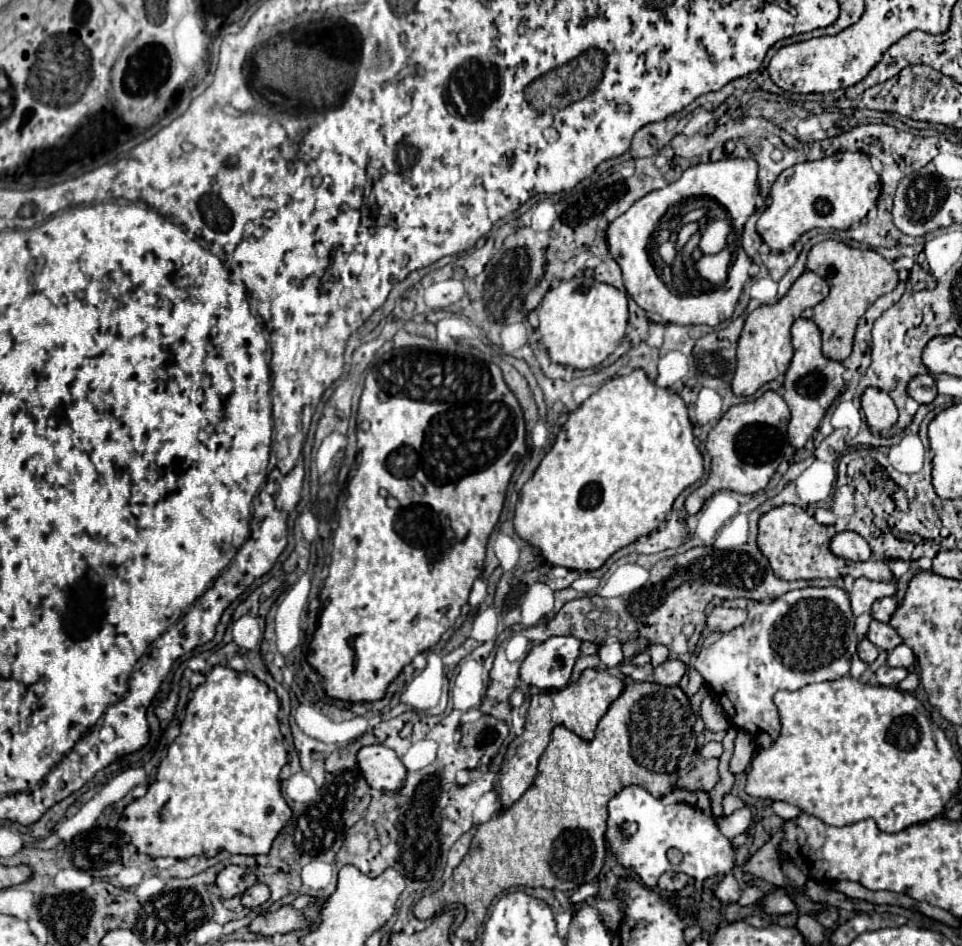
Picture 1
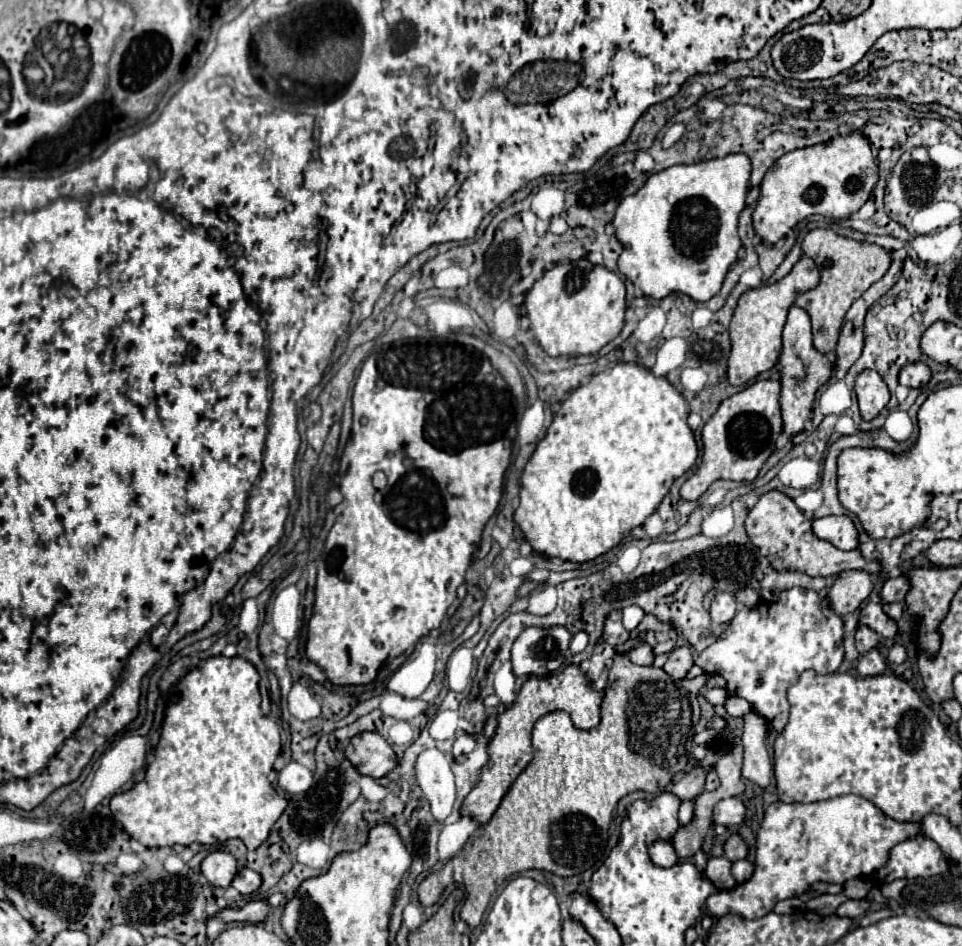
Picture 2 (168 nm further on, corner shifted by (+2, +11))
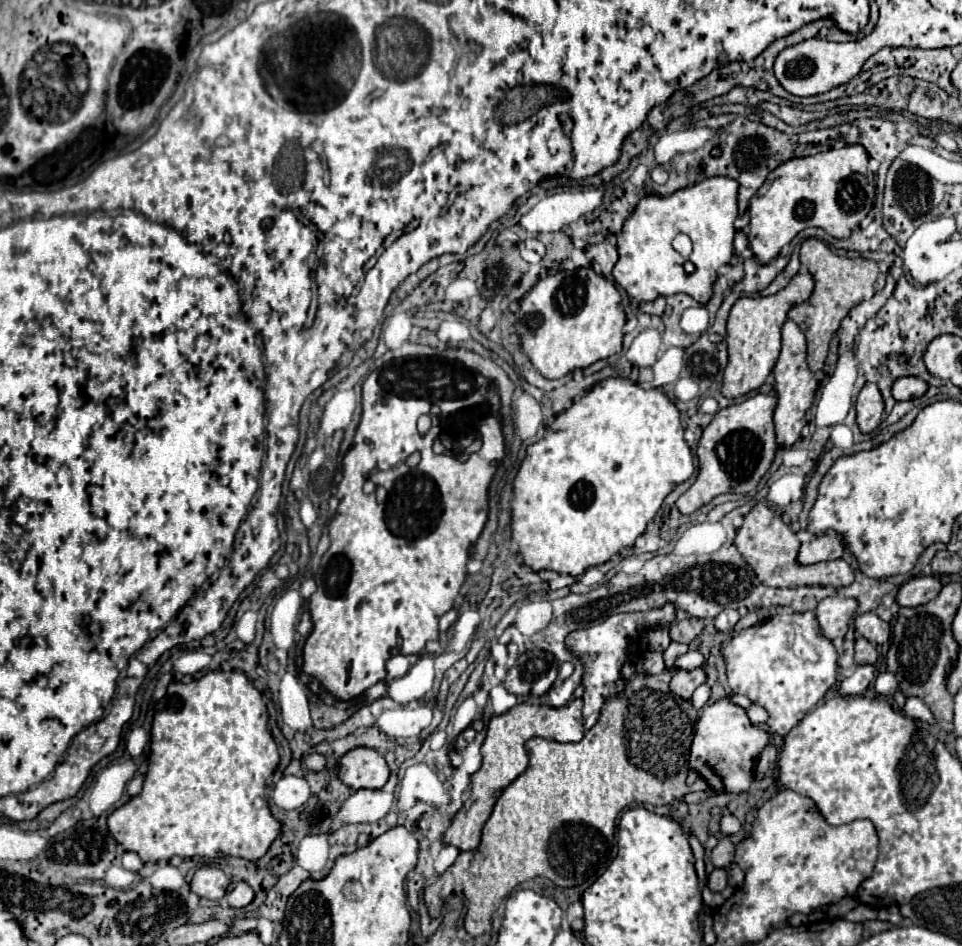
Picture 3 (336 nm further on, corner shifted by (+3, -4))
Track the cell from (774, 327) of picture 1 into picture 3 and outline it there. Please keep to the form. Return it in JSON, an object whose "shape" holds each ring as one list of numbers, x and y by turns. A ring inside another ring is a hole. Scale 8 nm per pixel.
{"shape":[[798,272,786,288,766,298,738,298,728,316,728,366,724,370,722,394,726,398,738,398,752,390,758,390,770,376,780,354,780,330,786,322,786,314,792,306,810,298,814,280,808,272]]}

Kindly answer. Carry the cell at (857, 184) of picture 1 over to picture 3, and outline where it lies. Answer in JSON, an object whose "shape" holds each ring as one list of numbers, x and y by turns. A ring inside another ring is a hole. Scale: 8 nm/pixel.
{"shape":[[852,144,806,158,790,158,774,168,750,200,748,240,754,258,770,262,804,228,824,228,834,238,848,238,874,204,874,174,868,170,864,146]]}

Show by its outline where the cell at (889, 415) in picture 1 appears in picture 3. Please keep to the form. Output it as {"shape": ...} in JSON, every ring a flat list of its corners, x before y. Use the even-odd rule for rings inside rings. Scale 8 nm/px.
{"shape":[[864,384,856,400,856,420,860,432,870,434,874,428,878,428,878,424,882,422,882,410,884,410,884,400,882,394,878,392,878,386]]}

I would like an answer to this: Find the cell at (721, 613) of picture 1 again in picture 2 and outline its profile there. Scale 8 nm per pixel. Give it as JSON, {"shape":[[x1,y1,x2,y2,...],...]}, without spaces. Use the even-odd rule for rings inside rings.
{"shape":[[717,593,711,601,711,607,709,607,709,615,711,615,711,621,721,625,721,623,729,623,737,613,737,601,731,593]]}

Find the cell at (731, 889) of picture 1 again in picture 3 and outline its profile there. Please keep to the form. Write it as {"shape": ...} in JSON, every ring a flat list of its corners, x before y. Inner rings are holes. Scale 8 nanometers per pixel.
{"shape":[[714,868,714,872,708,876,708,888,712,892,722,892,726,888,726,870,724,868]]}

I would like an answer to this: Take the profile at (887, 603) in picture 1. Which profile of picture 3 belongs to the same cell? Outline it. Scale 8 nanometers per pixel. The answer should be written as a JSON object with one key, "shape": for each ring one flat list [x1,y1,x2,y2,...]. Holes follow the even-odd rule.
{"shape":[[934,576,912,578,900,588,896,602,898,606,920,606,930,602,934,596,938,596,940,590,942,590,942,582]]}

